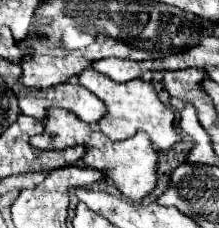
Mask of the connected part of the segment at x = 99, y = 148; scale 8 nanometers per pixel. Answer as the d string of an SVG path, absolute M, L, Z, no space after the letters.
M52 107L44 123L44 133L32 139L32 145L38 149L68 149L74 145L86 147L84 165L104 171L110 177L110 181L120 189L120 193L132 201L142 201L156 187L158 151L154 149L152 141L148 139L144 131L136 133L132 139L126 139L126 141L110 141L108 137L104 137L102 131L80 121L72 111Z

